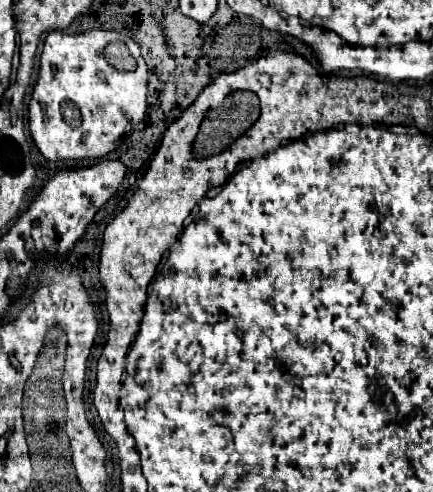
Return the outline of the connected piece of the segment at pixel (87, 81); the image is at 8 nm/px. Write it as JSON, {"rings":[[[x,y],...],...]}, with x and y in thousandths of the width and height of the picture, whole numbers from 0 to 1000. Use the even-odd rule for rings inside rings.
{"rings":[[[203,61],[189,69],[111,65],[92,114],[92,154],[83,163],[69,211],[65,252],[69,276],[111,325],[189,325],[231,321],[263,305],[286,276],[291,256],[314,256],[337,232],[342,138],[323,102],[291,85],[314,118],[314,142],[263,142],[236,102],[249,85],[277,81],[282,69],[254,61]]]}

